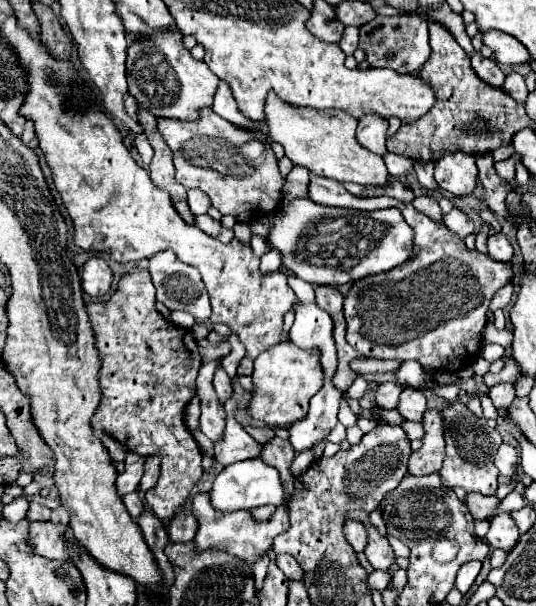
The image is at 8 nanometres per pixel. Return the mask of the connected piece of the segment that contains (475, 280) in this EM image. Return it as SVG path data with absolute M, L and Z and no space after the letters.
M313 174L309 182L309 200L355 210L381 210L395 206L415 230L415 254L409 262L395 266L385 274L361 278L361 282L355 282L349 288L343 306L347 342L367 358L417 360L423 368L433 372L459 372L461 368L471 366L483 346L481 332L487 324L489 302L499 288L513 280L513 264L495 262L487 254L469 250L445 224L429 220L411 204L403 204L395 198L359 198L347 192L341 182Z

